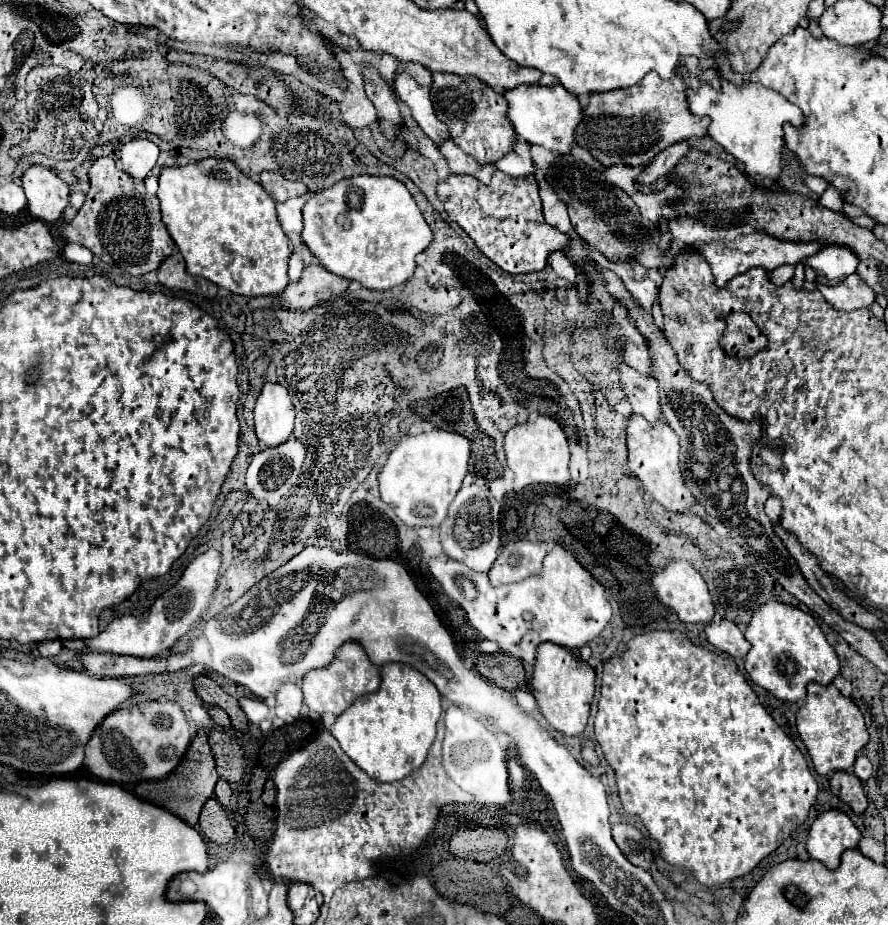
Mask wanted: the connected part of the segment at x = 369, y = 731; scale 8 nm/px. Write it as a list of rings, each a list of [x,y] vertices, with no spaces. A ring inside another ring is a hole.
[[[391,662],[381,666],[381,678],[377,692],[357,698],[337,716],[331,734],[341,744],[343,752],[371,778],[397,782],[425,762],[441,716],[441,696],[431,680],[407,664]]]

